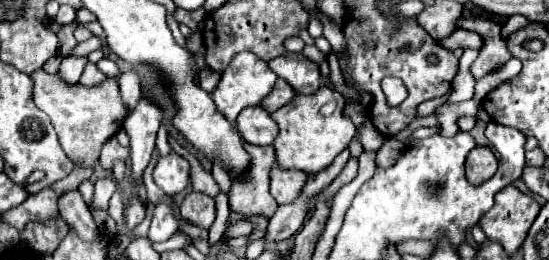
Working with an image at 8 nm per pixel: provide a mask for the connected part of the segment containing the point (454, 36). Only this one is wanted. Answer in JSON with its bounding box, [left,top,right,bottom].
[438,30,482,52]

